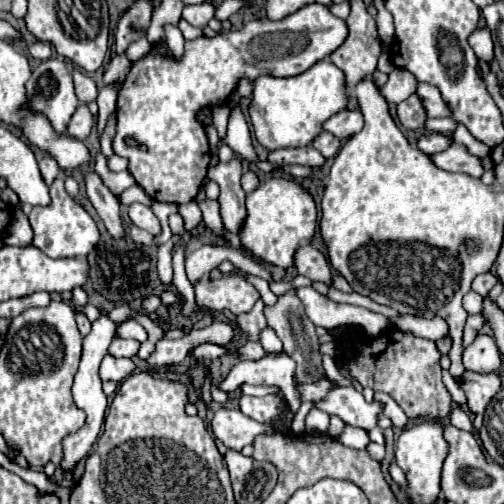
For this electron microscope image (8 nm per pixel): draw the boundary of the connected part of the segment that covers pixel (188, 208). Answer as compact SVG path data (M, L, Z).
M196 202L182 204L182 206L178 208L178 212L180 212L180 216L182 216L182 218L184 218L184 222L186 222L186 230L194 228L194 226L202 220L202 212L200 212L200 208L198 208L198 204L196 204Z

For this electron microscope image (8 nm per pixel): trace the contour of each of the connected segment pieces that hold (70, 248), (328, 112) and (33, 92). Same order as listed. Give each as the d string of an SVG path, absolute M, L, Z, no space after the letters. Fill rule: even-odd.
M56 178L52 182L50 198L52 200L50 200L48 206L34 206L28 214L30 226L34 230L32 244L36 248L40 248L50 258L80 258L80 256L86 256L96 246L96 240L100 238L94 220L90 218L90 214L80 204L76 204L68 196L68 192L64 190L62 178Z
M324 58L298 76L258 76L254 80L252 102L248 106L248 112L256 140L264 148L276 150L288 146L308 146L322 130L324 120L344 110L346 102L348 94L344 88L344 74L328 58Z
M50 58L46 62L42 62L40 66L34 68L32 78L26 82L26 108L32 114L42 114L48 118L48 122L52 124L56 134L64 134L66 126L74 114L74 110L78 108L80 100L74 94L74 84L72 84L72 76L66 68L66 64L58 58Z

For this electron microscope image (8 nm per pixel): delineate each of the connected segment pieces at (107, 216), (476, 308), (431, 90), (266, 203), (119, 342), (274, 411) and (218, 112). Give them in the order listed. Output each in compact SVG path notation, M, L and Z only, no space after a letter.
M86 172L84 182L86 182L88 198L90 198L92 206L96 208L98 216L102 218L110 236L122 238L124 230L122 230L122 222L120 222L120 202L116 200L116 196L104 186L102 178L96 172Z
M468 292L463 298L464 309L468 314L478 314L481 312L482 306L482 296L476 294L476 292Z
M418 82L416 96L422 100L422 106L424 106L428 118L438 118L438 116L444 118L444 116L448 116L448 106L444 104L440 92L432 84Z
M270 178L268 182L260 184L254 192L246 194L246 210L248 216L244 218L238 238L242 242L242 248L246 252L252 252L256 262L262 262L266 266L278 266L278 268L290 268L294 264L294 250L302 242L310 242L316 230L316 206L312 196L298 184L284 180L284 178Z
M114 338L114 342L108 348L108 354L116 356L116 358L132 358L138 352L138 342L136 340L122 340L122 338Z
M242 396L240 398L240 410L254 418L256 422L272 422L278 418L280 412L280 398L276 396L264 396L264 398L256 398L256 396Z
M218 104L218 106L212 106L212 116L214 116L214 126L218 130L218 134L222 136L226 132L226 122L228 122L228 106L226 104Z

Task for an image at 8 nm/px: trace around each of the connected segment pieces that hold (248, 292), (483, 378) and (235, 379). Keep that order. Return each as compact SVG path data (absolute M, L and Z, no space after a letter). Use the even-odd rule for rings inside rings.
M224 274L224 278L220 280L202 280L194 288L196 304L212 312L248 312L260 298L258 290L252 284L248 284L240 274Z
M464 370L464 376L458 384L466 394L466 404L470 412L484 414L488 402L500 388L500 378L498 374L476 374L476 372Z
M264 356L260 360L240 360L230 374L218 384L224 392L240 390L242 384L264 384L278 386L288 398L288 406L292 412L300 406L300 396L296 396L294 388L294 370L296 362L290 356Z

